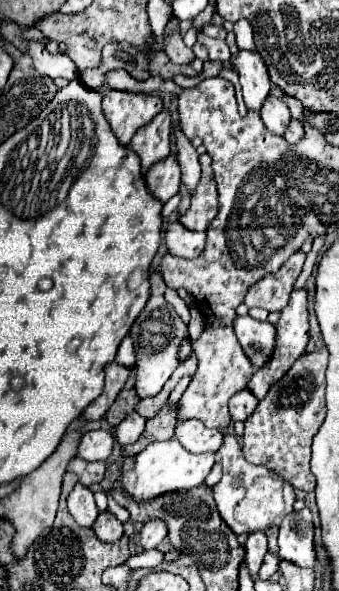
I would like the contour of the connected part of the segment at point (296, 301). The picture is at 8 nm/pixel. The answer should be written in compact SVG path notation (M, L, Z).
M300 288L300 290L294 290L290 294L290 302L288 306L282 310L282 316L276 324L276 330L278 330L278 342L276 342L276 350L274 350L274 356L270 360L270 364L266 364L264 368L256 370L254 376L250 378L248 382L248 390L252 390L252 394L262 400L266 396L266 392L270 390L270 386L274 382L278 382L288 370L290 366L304 354L306 350L306 344L308 344L308 290L306 288Z

